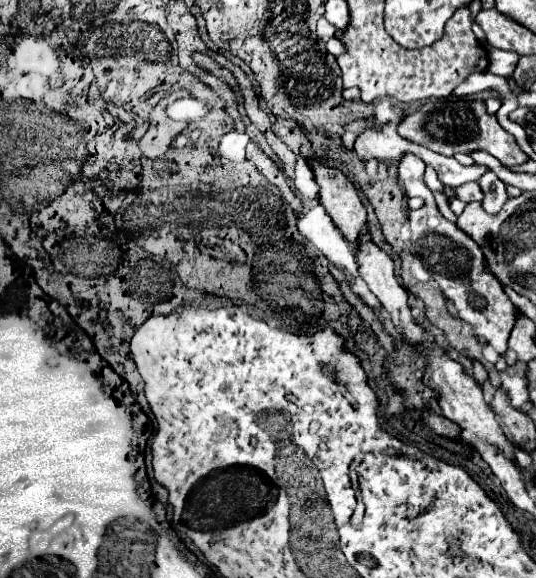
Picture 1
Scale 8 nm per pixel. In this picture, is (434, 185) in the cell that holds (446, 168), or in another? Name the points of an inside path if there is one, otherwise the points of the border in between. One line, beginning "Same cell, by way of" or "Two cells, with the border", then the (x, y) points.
Two cells, with the border (426, 166), (431, 166), (437, 172), (438, 178), (447, 186), (448, 189)

